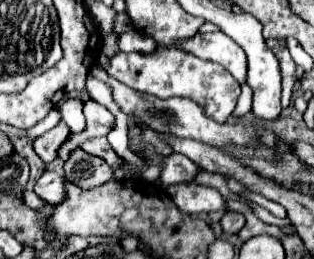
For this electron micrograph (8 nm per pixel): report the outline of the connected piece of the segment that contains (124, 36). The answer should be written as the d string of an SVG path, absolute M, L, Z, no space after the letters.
M135 29L119 33L117 45L119 45L119 51L123 51L123 53L127 53L127 51L141 51L141 53L155 51L155 41Z

